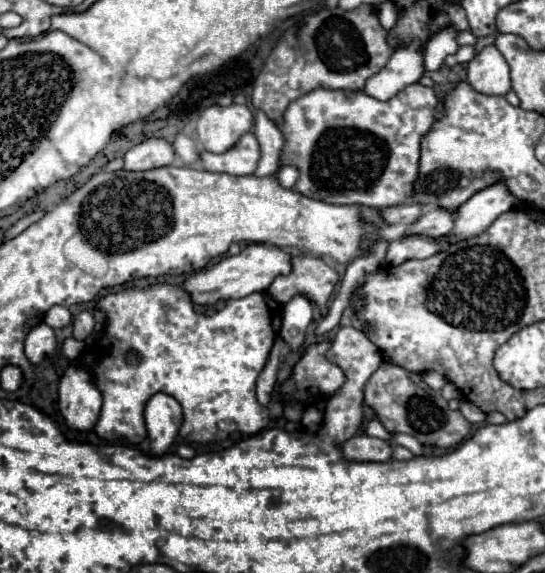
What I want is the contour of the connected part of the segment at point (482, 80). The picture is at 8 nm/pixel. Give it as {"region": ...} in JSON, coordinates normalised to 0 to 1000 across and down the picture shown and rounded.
{"region":[[[892,80],[859,108],[859,147],[892,168],[928,168],[939,157],[936,122],[910,80]]]}

